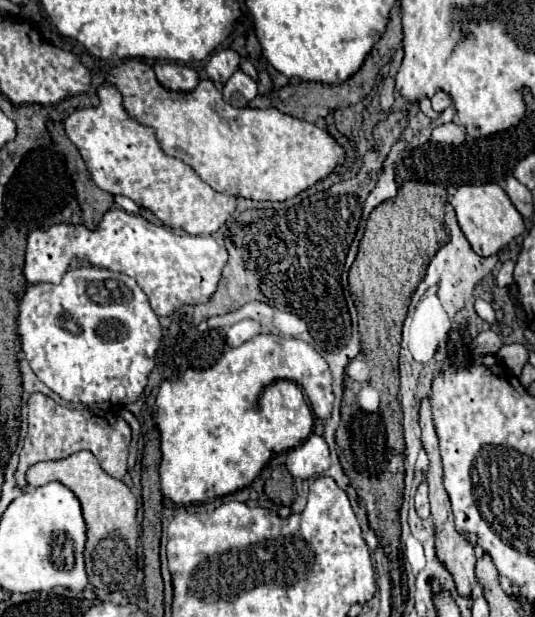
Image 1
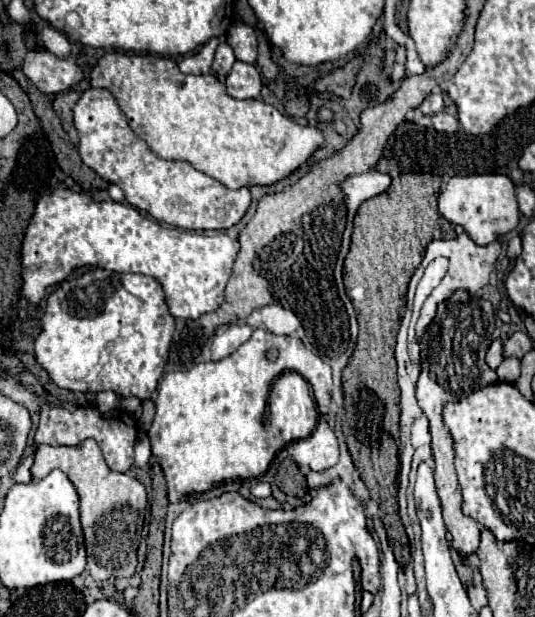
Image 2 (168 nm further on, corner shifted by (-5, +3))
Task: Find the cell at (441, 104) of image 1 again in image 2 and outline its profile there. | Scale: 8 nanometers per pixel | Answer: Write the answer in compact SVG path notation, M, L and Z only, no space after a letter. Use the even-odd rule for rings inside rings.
M439 91L431 93L429 97L425 97L425 101L423 101L417 109L419 109L421 113L425 113L425 115L433 115L433 113L443 111L443 95L441 95Z

